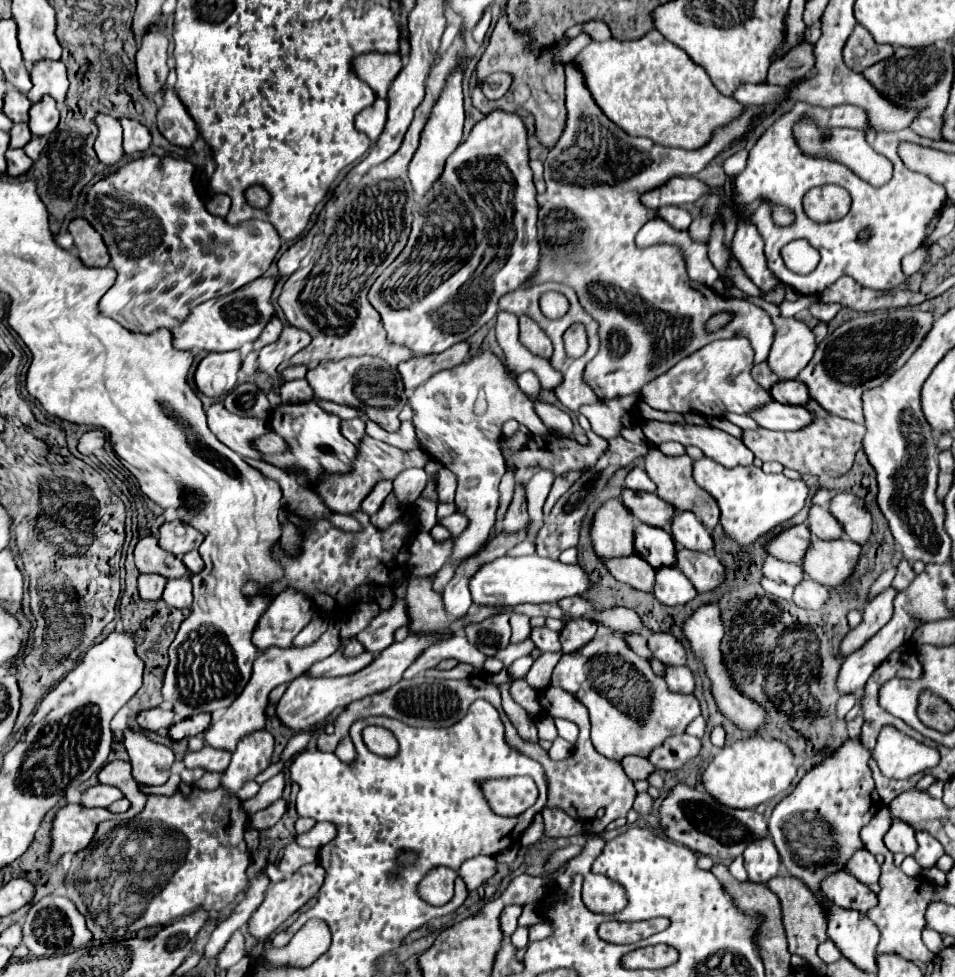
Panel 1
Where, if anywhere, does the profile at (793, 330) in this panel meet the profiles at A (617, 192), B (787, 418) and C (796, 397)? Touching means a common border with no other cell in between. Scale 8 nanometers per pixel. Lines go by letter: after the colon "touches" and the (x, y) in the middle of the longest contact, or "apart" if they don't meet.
A: touches (762, 309)
B: apart
C: touches (789, 380)

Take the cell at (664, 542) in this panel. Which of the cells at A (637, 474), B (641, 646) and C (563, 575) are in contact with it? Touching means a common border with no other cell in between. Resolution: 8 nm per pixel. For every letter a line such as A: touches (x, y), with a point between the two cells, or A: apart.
A: apart
B: apart
C: apart

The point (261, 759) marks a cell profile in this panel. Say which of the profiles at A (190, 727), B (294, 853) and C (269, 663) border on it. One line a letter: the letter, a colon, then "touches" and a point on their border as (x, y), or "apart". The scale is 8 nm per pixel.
A: apart
B: apart
C: touches (246, 737)

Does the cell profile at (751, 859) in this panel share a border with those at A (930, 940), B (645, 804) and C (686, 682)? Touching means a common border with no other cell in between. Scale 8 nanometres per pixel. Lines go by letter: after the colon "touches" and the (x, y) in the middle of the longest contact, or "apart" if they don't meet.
A: apart
B: apart
C: apart

